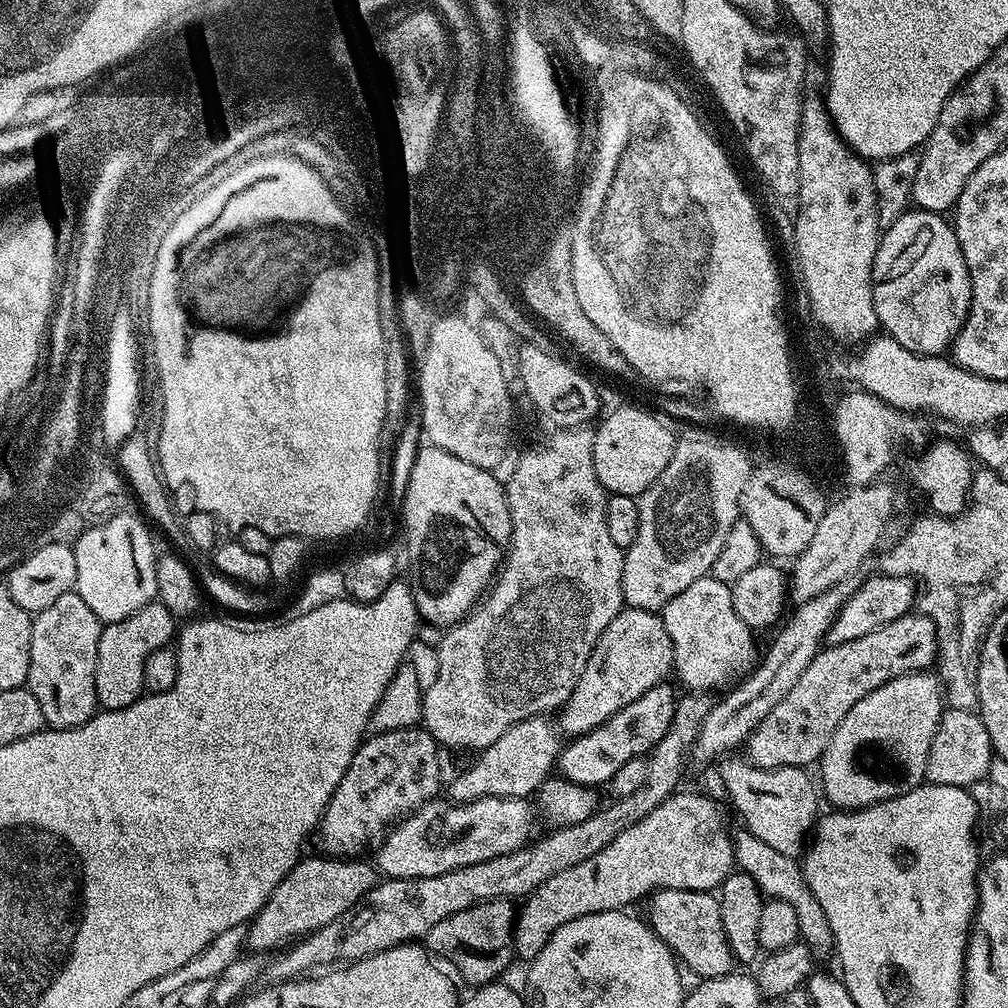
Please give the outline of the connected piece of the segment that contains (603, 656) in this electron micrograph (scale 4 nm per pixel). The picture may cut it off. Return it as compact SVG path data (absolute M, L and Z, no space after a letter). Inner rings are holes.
M628 608L606 626L596 649L588 659L582 678L574 686L570 698L559 709L558 727L565 737L575 738L602 726L618 710L630 706L646 690L665 683L674 672L676 651L664 625L663 615L641 608Z

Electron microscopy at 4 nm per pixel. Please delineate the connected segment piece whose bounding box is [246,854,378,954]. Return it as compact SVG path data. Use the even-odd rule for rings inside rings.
M324 854L319 855L305 855L299 860L290 870L290 874L286 874L286 878L282 878L282 882L278 882L274 894L270 894L270 898L264 903L260 913L252 917L246 928L246 944L253 953L268 954L271 948L283 949L285 946L291 945L297 938L317 932L322 926L334 922L334 918L350 911L360 901L361 896L365 896L371 888L376 887L378 872L369 861L369 865L367 864L367 859L329 858Z

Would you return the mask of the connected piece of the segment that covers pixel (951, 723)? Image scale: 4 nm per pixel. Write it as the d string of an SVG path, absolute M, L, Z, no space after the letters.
M951 708L941 712L940 725L930 746L930 758L926 766L926 780L929 784L968 788L987 774L994 753L990 734L975 711L966 708Z

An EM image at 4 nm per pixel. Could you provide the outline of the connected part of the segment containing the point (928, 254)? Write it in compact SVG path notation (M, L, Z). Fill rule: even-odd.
M902 211L883 229L876 248L872 263L876 323L906 350L939 356L964 324L972 301L972 283L951 223L938 212L911 211Z

